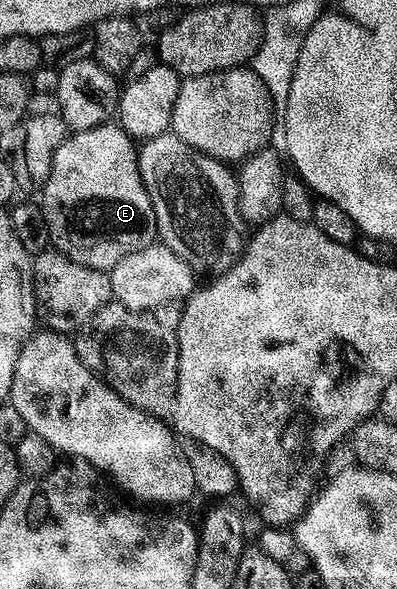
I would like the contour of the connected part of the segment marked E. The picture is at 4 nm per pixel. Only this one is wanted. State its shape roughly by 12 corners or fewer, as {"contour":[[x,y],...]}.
{"contour":[[66,136],[39,198],[52,248],[108,271],[158,240],[134,138]]}

